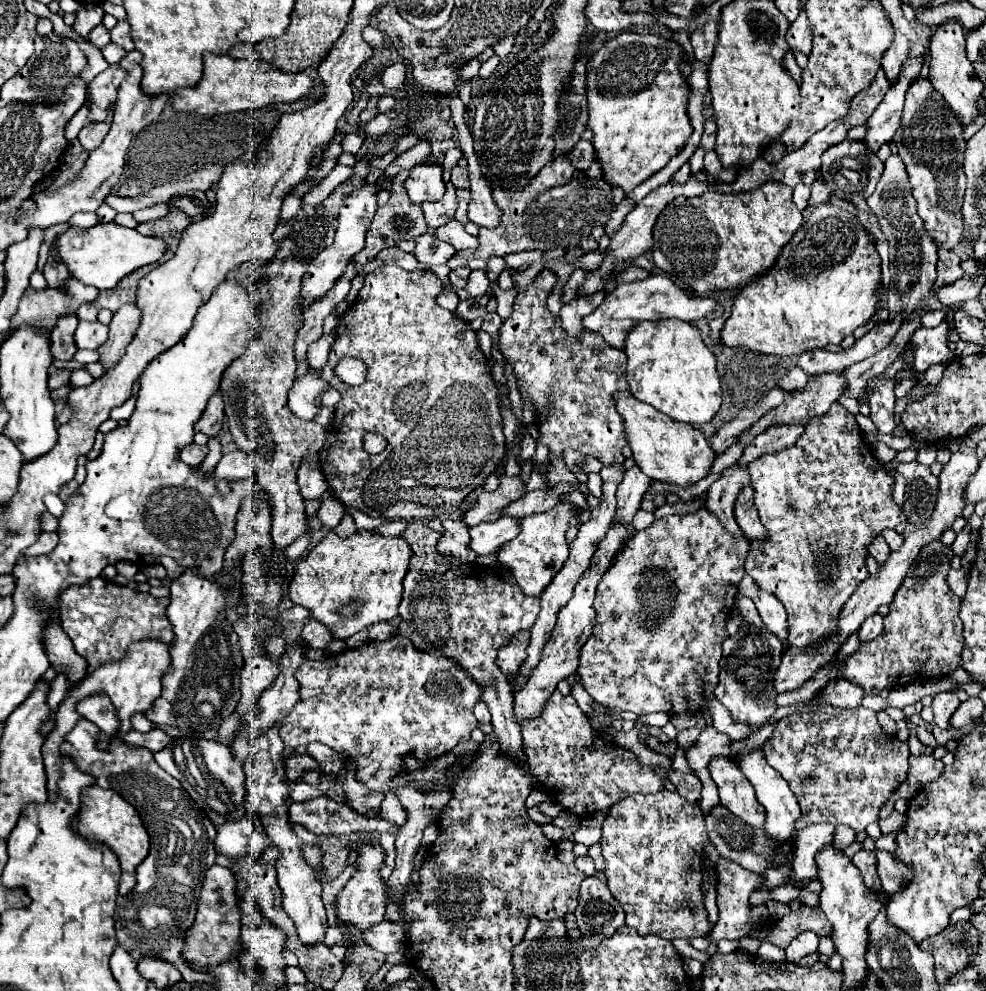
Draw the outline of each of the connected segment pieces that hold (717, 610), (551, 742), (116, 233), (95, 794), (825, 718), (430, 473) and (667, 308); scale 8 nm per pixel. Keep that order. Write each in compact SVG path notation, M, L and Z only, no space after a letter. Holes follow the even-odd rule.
M701 508L699 512L693 514L685 514L685 516L667 516L663 520L655 520L647 530L637 532L635 536L631 536L631 540L625 544L625 548L615 556L615 562L611 564L611 568L605 572L603 580L597 586L597 598L595 598L595 610L597 610L597 624L593 628L593 634L589 636L585 648L581 648L581 660L579 660L579 670L577 674L581 676L581 684L583 688L589 692L589 696L609 708L617 708L617 710L631 710L637 716L645 716L651 712L667 712L667 714L679 714L679 712L699 712L699 710L709 710L711 718L713 718L713 726L719 732L725 732L731 736L731 740L747 740L751 736L751 728L747 724L739 724L731 718L729 710L719 704L713 696L713 688L717 686L719 680L719 660L721 660L721 644L727 638L725 634L725 620L727 614L733 608L735 602L735 590L737 584L741 582L741 578L745 576L743 570L743 562L747 558L749 552L749 538L745 536L733 536L729 530L725 530L719 522L719 518L715 514L711 514L707 508Z
M559 690L549 698L549 704L545 704L545 714L541 714L533 722L523 724L523 752L527 756L529 772L539 780L539 784L547 786L547 794L563 806L563 810L587 818L589 814L611 808L617 804L617 800L623 800L625 796L633 794L653 794L663 790L663 780L655 772L655 766L643 766L633 752L622 746L613 746L608 741L599 737L599 734L591 728L589 718L581 712L573 696L563 696Z
M115 222L97 224L93 228L75 228L71 226L65 234L57 236L59 256L65 260L69 272L83 284L95 286L97 290L111 290L115 288L121 278L135 272L141 266L155 264L167 252L167 242L155 236L143 236L137 230L123 228Z
M89 786L83 790L81 794L81 816L79 816L79 832L91 840L103 842L107 844L119 858L121 862L121 870L123 870L123 878L119 884L119 894L125 896L127 892L133 890L133 886L137 884L135 876L135 868L147 858L149 854L149 836L147 830L141 822L141 818L137 816L135 808L129 806L121 796L117 796L117 792L109 792L101 786Z
M815 702L817 704L817 710L801 710L797 714L789 714L787 718L781 718L771 734L771 738L763 744L763 752L767 756L767 762L789 782L789 788L793 790L793 794L797 796L799 800L799 806L801 806L801 818L799 822L795 824L795 830L801 830L809 824L819 824L819 822L829 822L829 824L845 824L849 828L853 828L855 832L863 832L867 824L871 822L877 822L879 820L879 810L881 806L887 802L887 798L893 794L893 788L897 788L905 778L907 778L907 770L909 770L909 746L905 742L899 742L895 736L889 736L889 734L883 734L881 726L877 724L877 718L875 718L875 712L869 710L869 708L855 708L855 710L845 710L845 708L835 708L827 702Z
M381 266L367 274L355 304L339 316L335 326L337 340L331 346L327 366L321 370L321 378L339 390L341 400L335 406L333 418L335 438L327 442L323 454L319 452L319 464L323 458L323 474L333 496L345 506L357 508L373 518L383 516L413 522L451 514L505 462L497 386L491 378L487 358L469 322L437 306L435 298L441 288L443 282L433 272L407 272L399 266ZM343 356L365 362L367 380L361 386L351 388L333 374L333 368ZM367 432L387 436L389 446L381 456L369 456L363 450L363 436ZM375 458L381 458L379 466L373 464Z
M651 274L647 280L637 280L631 284L619 282L611 292L607 292L603 304L595 308L589 316L585 316L583 324L587 330L597 332L605 338L605 342L613 344L615 348L625 346L625 338L633 326L637 326L641 320L667 320L677 318L683 322L697 322L701 318L707 318L715 312L717 300L707 298L695 298L685 294L679 286L675 286L673 280L669 280L665 274Z

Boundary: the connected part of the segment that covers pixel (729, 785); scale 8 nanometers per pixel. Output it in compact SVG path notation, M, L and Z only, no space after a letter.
M715 756L709 762L709 772L717 784L721 804L749 826L761 828L765 824L765 810L757 802L755 790L737 762L729 756Z

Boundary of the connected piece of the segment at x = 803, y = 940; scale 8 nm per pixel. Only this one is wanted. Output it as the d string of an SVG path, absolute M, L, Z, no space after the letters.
M803 932L787 946L785 956L789 962L799 962L803 956L817 952L817 946L819 946L819 936L813 936L811 932Z

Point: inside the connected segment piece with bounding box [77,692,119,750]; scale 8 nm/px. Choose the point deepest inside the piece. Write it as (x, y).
(98, 709)

